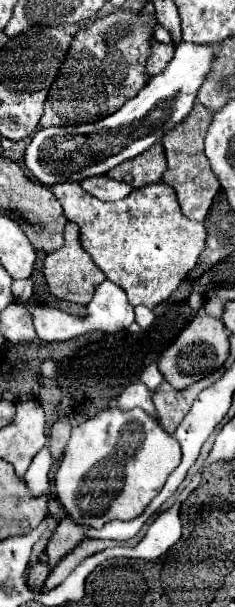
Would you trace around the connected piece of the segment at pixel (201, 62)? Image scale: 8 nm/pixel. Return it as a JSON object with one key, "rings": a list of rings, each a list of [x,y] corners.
{"rings":[[[178,44],[166,70],[150,76],[150,82],[118,112],[92,124],[38,130],[24,150],[26,168],[32,172],[32,176],[40,176],[40,184],[54,186],[60,182],[80,182],[90,176],[102,176],[118,164],[136,158],[190,114],[198,88],[212,70],[214,58],[216,50],[212,44]]]}

